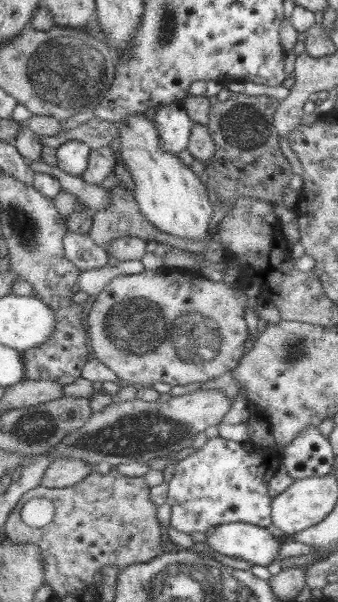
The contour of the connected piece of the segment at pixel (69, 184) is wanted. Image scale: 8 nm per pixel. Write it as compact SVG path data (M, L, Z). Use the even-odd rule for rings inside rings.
M30 160L27 162L27 165L35 172L41 171L42 173L48 173L48 175L59 179L63 191L75 195L89 209L95 211L103 207L108 207L111 204L111 195L105 184L88 183L81 176L72 175L60 169L57 165L51 166L42 160Z

